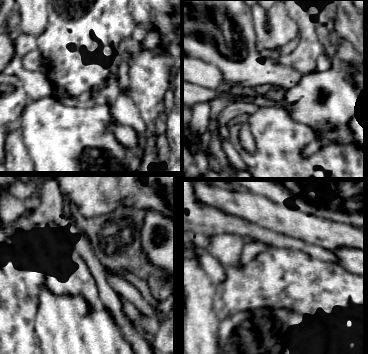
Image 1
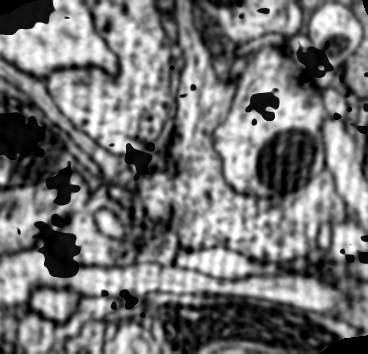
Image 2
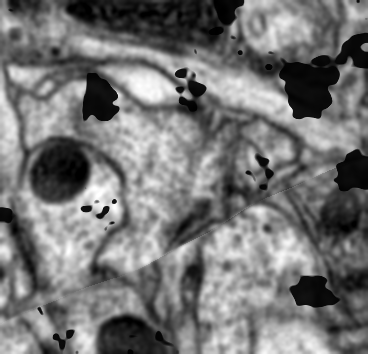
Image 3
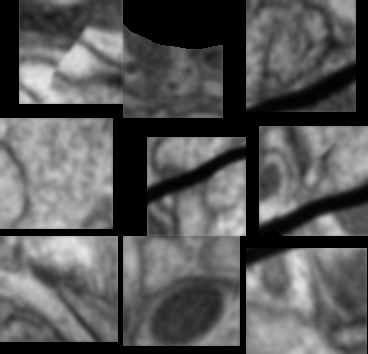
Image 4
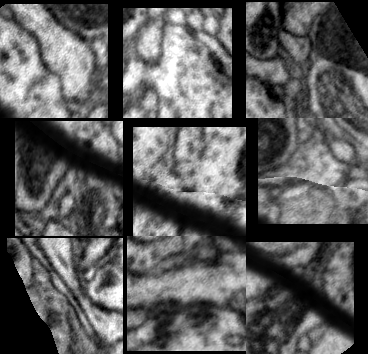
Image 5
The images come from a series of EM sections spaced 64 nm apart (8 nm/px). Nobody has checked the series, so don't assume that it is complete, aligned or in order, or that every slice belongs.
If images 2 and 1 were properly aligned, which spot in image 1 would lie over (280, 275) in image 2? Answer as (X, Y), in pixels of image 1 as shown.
(300, 237)

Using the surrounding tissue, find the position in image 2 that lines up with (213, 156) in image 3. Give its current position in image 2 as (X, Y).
(150, 216)

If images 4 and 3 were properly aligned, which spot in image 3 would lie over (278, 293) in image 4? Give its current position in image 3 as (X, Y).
(287, 304)

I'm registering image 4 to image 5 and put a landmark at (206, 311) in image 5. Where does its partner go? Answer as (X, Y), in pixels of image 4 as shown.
(40, 271)

